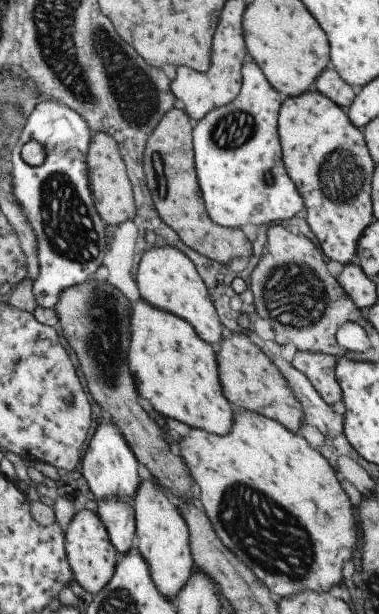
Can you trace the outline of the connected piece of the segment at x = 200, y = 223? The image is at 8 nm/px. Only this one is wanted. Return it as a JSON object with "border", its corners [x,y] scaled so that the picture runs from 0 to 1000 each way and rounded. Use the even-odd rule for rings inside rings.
{"border":[[[464,174],[446,179],[414,202],[414,208],[391,221],[377,248],[377,272],[391,306],[398,313],[412,342],[427,358],[478,388],[478,393],[530,415],[580,430],[596,432],[612,420],[665,415],[665,396],[639,373],[588,370],[567,363],[544,345],[530,318],[520,280],[515,272],[515,251],[509,246],[509,208],[501,191],[483,178]]]}

